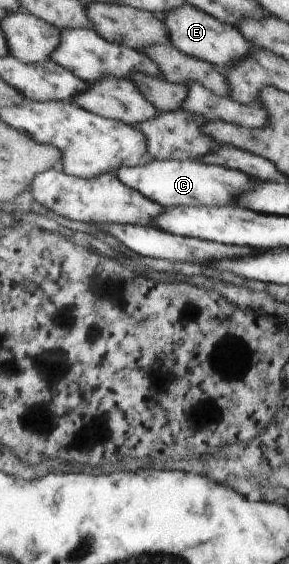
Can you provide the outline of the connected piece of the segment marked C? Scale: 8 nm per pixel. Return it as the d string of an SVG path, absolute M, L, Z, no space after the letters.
M154 160L141 166L122 165L114 175L127 187L146 196L164 208L169 206L236 206L233 200L240 192L255 186L245 172L198 160Z

